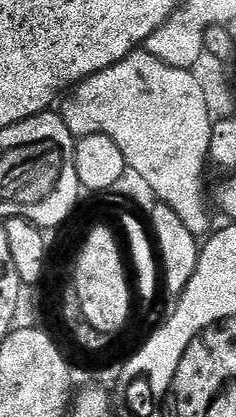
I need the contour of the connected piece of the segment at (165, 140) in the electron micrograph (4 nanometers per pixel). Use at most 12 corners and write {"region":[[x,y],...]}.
{"region":[[136,50],[79,81],[72,136],[105,134],[185,222],[212,124],[191,70]]}

